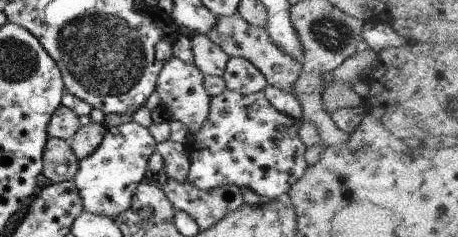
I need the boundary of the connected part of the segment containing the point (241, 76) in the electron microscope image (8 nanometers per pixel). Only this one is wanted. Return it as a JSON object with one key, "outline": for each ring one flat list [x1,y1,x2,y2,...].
{"outline":[[231,57,226,65,225,79,227,89,240,95,251,95,265,90,266,78,257,67,243,57]]}

